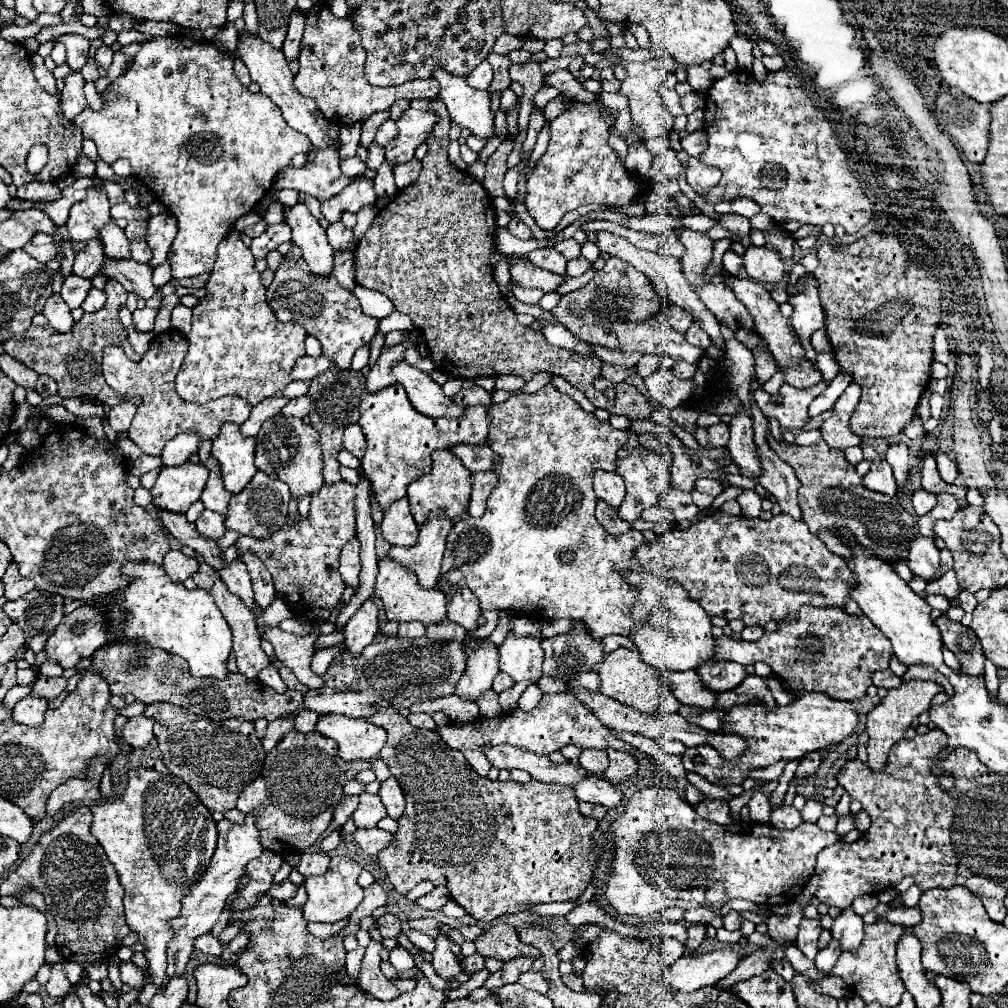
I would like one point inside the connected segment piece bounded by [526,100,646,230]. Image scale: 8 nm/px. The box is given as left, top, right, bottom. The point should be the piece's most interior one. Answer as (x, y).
(579, 167)

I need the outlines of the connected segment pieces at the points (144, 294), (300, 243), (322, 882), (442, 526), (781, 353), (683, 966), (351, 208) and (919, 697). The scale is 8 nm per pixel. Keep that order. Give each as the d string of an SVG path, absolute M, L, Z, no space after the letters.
M104 256L100 274L106 278L116 278L128 292L134 292L138 298L150 298L156 288L152 284L152 268L148 264L138 264L136 260L116 260Z
M304 202L288 210L286 224L292 228L292 242L302 250L302 258L308 262L310 270L318 274L318 254L324 254L324 250L328 254L326 230L320 228Z
M334 856L326 874L308 876L304 882L304 888L308 892L308 902L302 908L304 918L308 922L338 922L350 916L356 910L356 906L362 902L362 888L358 886L360 872L362 868L354 860L346 856Z
M444 510L432 514L418 528L418 542L412 548L392 546L390 558L398 560L402 566L412 570L418 576L420 586L434 588L438 584L442 556L446 548L446 536L452 530L454 522L446 516Z
M732 278L730 280L730 288L734 290L736 298L748 308L752 320L754 320L754 328L756 332L762 336L762 340L766 342L768 350L772 352L772 356L776 358L776 364L778 368L784 372L784 382L794 386L794 388L800 388L800 390L808 390L812 386L818 386L822 382L822 372L810 364L806 360L806 354L804 354L804 348L798 340L798 336L794 334L792 326L790 326L790 320L782 316L780 312L780 306L772 300L770 292L758 284L758 282L752 282L752 280L740 280L740 278Z
M718 948L714 952L708 952L708 954L698 954L698 952L692 952L690 956L680 956L674 966L670 966L666 970L666 982L678 990L678 992L694 992L694 990L700 990L704 986L714 986L718 980L722 980L724 976L728 976L736 966L738 962L744 958L746 954L740 954L732 948Z
M360 176L352 184L348 184L340 194L322 202L320 210L328 222L338 222L344 212L358 212L364 206L372 206L376 198L378 196L374 192L374 182L366 176Z
M926 680L902 682L898 688L888 690L888 694L882 698L882 702L866 714L866 732L870 734L870 740L868 740L868 766L872 770L884 770L888 750L898 740L904 738L904 732L908 730L912 720L916 716L920 716L924 710L928 710L932 698L940 692L942 692L942 686L936 684L936 682L926 682Z

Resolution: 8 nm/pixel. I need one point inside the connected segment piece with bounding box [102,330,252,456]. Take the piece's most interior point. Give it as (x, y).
(162, 415)

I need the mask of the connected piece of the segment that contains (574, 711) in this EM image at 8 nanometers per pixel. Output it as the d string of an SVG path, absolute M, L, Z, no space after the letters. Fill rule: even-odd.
M560 692L560 694L544 694L544 698L538 702L538 706L530 712L514 710L508 714L502 714L498 718L482 718L478 716L472 722L450 722L444 726L438 726L436 732L440 738L454 750L468 750L468 748L490 748L498 744L512 744L524 750L530 750L540 756L548 756L554 750L560 750L566 744L574 744L580 750L586 748L598 748L606 750L608 746L616 750L628 750L630 754L636 754L636 748L630 744L618 740L608 726L604 726L596 714L586 708L572 692Z

